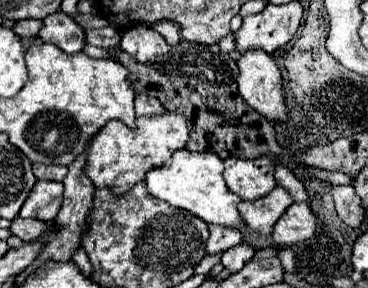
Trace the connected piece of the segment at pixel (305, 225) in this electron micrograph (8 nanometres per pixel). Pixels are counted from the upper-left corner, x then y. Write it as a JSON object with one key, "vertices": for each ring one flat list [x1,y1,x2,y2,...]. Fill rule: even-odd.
{"vertices":[[293,203,275,223,273,241,279,247,289,247,313,237,317,229,317,213,311,203]]}

